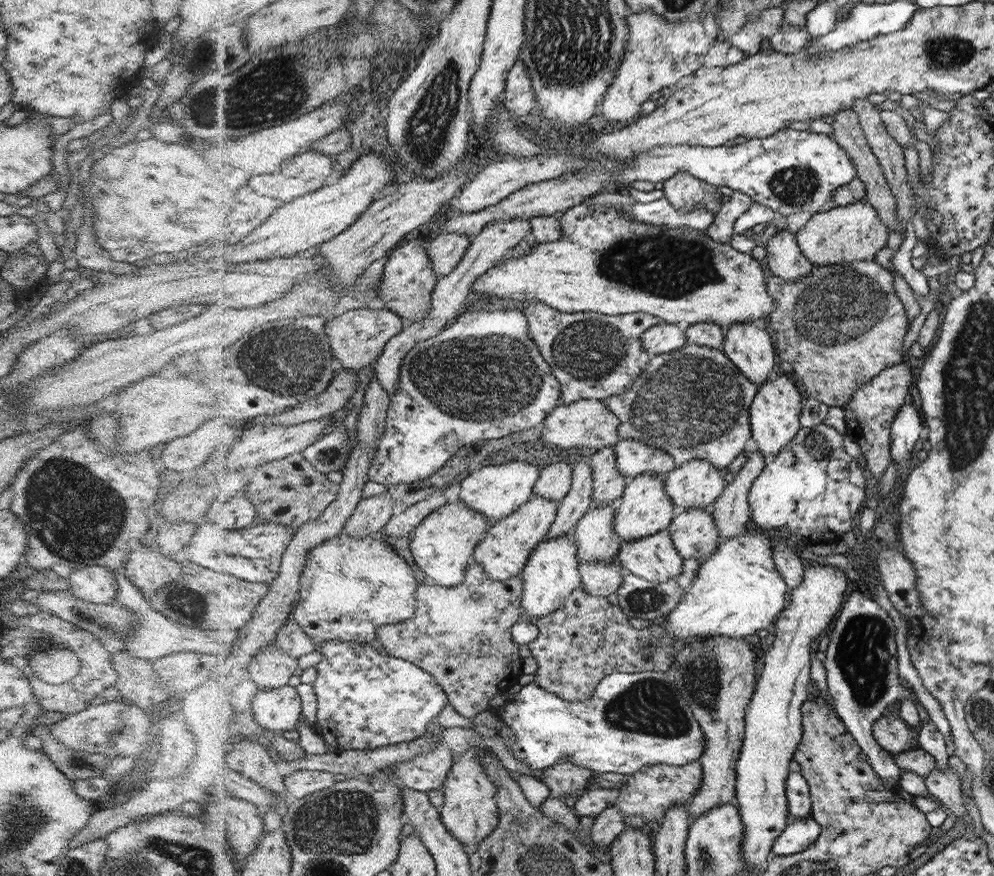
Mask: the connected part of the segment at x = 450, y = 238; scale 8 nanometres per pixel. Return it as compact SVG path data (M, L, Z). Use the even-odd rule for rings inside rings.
M442 233L431 240L429 252L440 278L452 274L464 260L471 238L462 233Z

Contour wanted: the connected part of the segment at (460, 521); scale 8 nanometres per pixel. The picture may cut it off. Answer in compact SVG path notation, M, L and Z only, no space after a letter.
M459 499L435 510L414 530L410 550L429 580L434 579L437 584L447 587L460 586L464 584L467 567L472 562L482 532L486 532L486 517Z

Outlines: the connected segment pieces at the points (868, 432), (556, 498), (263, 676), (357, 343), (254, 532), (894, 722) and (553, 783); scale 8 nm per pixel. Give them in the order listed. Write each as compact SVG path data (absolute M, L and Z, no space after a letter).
M905 363L892 365L856 391L846 405L847 434L855 440L867 460L871 477L882 477L892 462L891 426L901 406L909 400L908 388L912 384L912 370Z
M559 461L549 464L539 471L534 496L542 497L558 504L570 492L573 462Z
M278 644L270 645L252 663L253 679L265 689L284 688L300 668L298 660L282 652Z
M376 306L365 309L354 309L329 320L326 334L331 338L333 352L343 364L342 369L366 368L379 360L384 354L388 343L400 335L406 328L405 318L388 308L380 309Z
M260 521L252 527L230 529L204 523L197 525L196 532L183 550L190 561L218 572L229 572L238 578L252 582L272 582L280 576L284 555L297 535L294 527Z
M882 716L872 725L874 738L884 750L891 754L900 754L913 748L913 730L899 716Z
M564 761L545 768L542 781L548 786L552 797L564 797L566 800L568 796L587 788L588 779L593 775L592 769Z

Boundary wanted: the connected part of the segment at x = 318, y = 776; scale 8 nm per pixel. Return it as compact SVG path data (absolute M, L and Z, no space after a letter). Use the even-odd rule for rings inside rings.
M298 770L286 777L286 785L292 798L303 799L316 792L333 788L336 772L319 770Z

